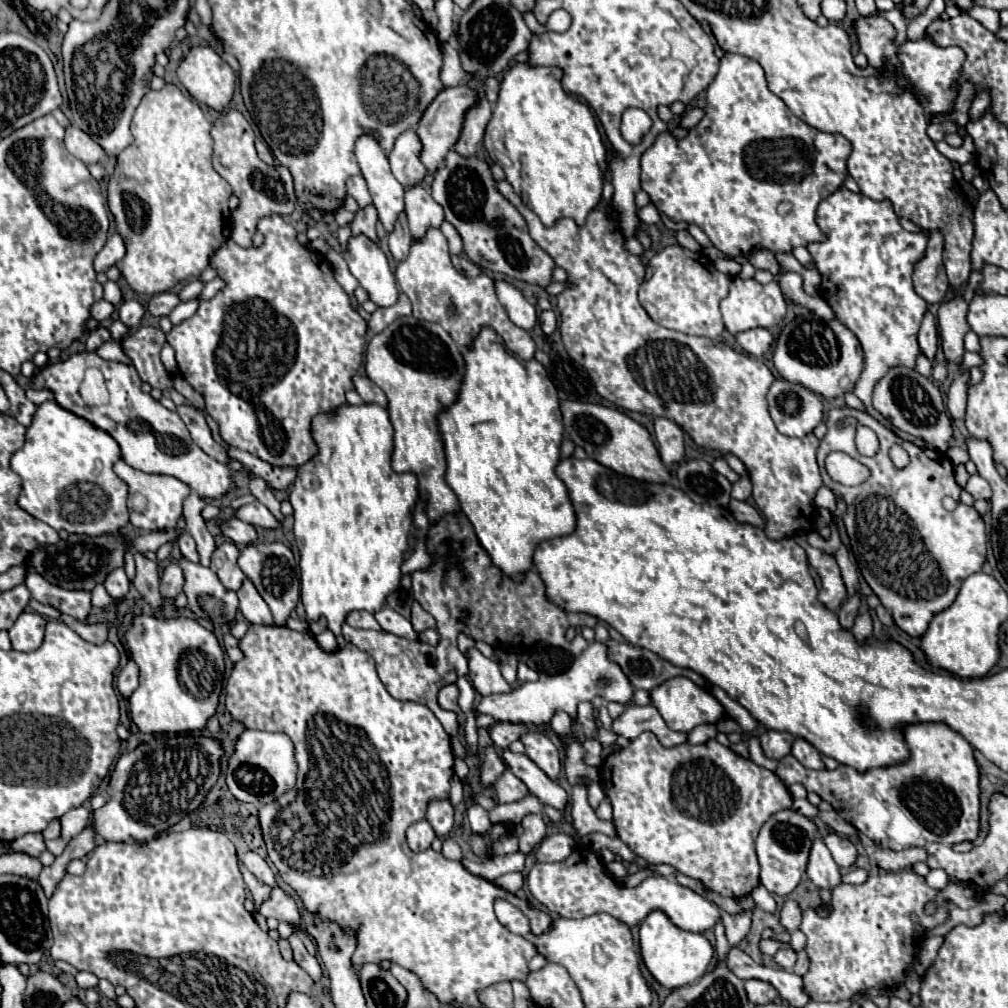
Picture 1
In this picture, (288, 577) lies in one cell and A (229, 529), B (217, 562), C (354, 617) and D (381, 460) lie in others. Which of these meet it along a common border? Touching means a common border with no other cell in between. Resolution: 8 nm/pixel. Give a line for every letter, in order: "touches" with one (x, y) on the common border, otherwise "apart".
A: touches (248, 544)
B: touches (239, 566)
C: apart
D: touches (300, 579)

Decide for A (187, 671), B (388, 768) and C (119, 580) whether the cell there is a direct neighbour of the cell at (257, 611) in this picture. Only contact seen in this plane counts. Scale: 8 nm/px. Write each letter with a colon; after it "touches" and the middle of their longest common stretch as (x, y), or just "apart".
A: apart
B: touches (262, 624)
C: apart

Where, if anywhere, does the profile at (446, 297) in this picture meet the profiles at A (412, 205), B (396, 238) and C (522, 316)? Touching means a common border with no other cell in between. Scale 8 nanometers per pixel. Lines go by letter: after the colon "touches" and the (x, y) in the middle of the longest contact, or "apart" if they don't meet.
A: touches (425, 232)
B: touches (407, 254)
C: touches (505, 310)

